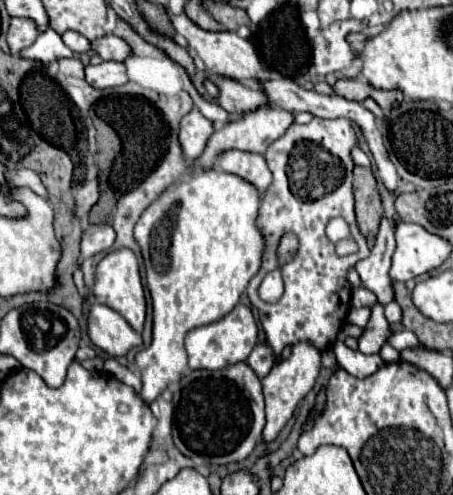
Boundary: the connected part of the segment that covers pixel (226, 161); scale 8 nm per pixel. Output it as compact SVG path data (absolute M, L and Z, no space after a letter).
M230 150L218 158L218 168L222 172L236 174L242 180L246 180L248 184L256 186L260 196L272 184L272 172L268 170L262 154L248 154L248 152L240 152L240 150Z

